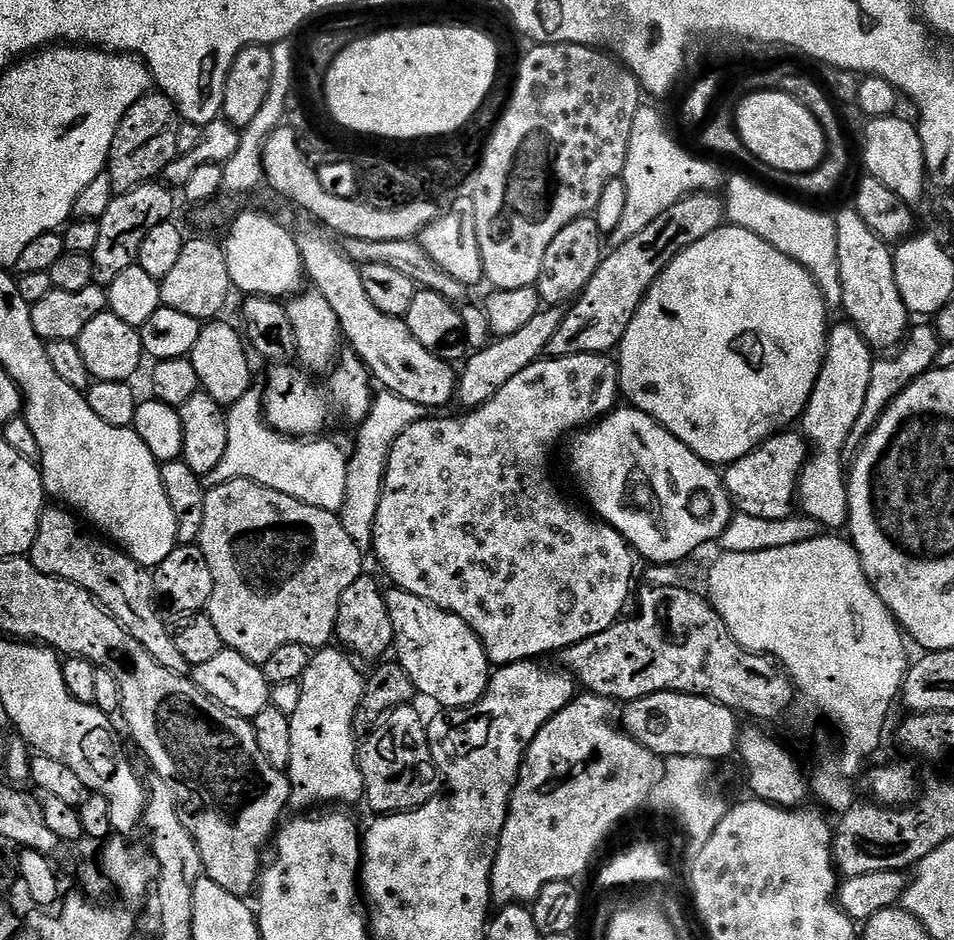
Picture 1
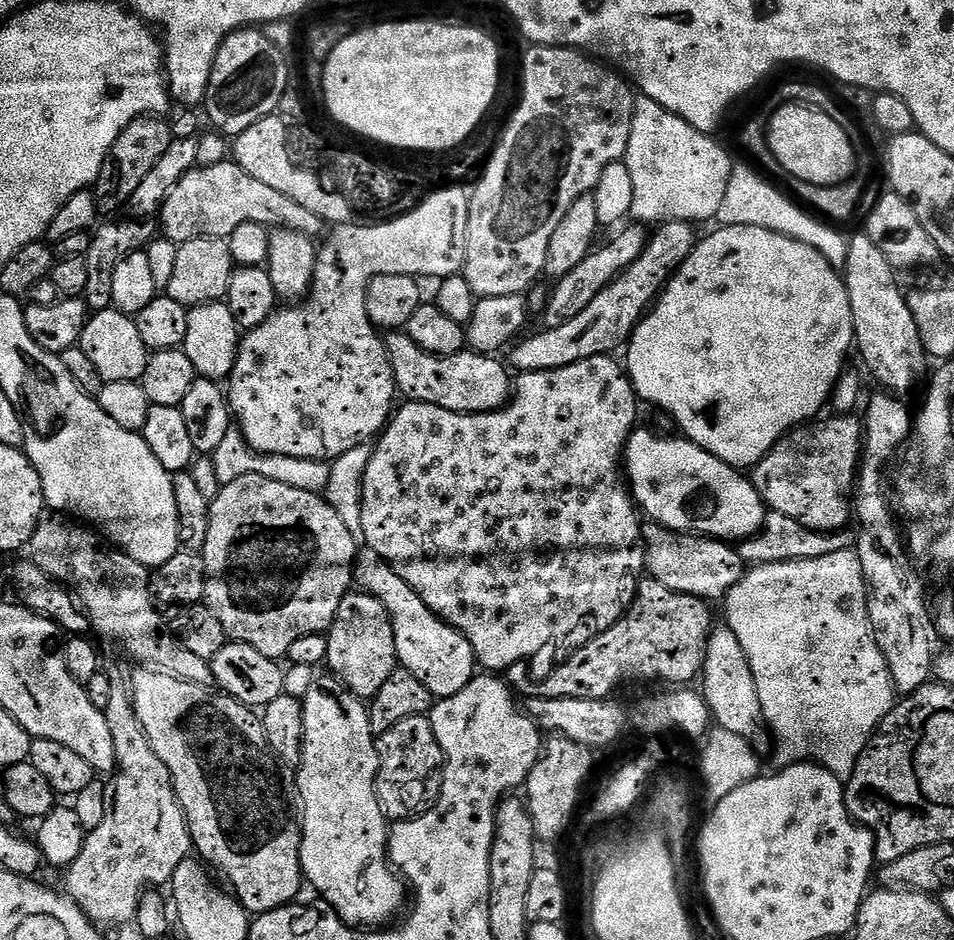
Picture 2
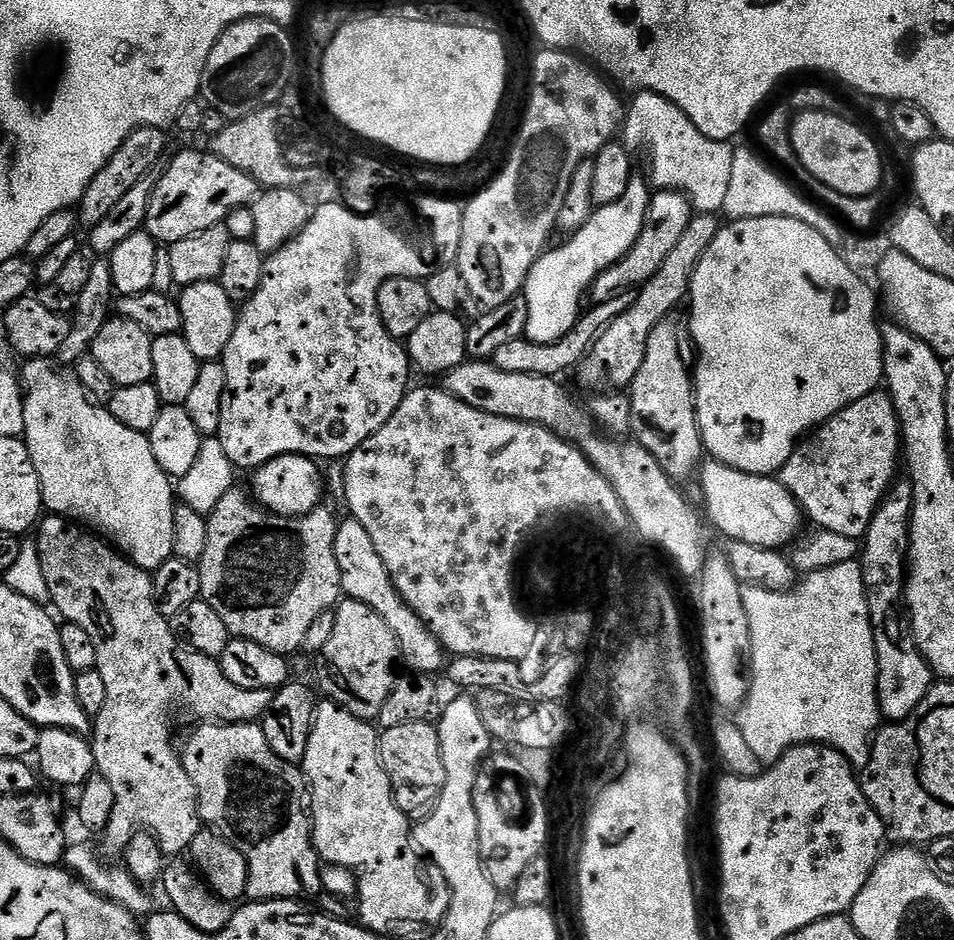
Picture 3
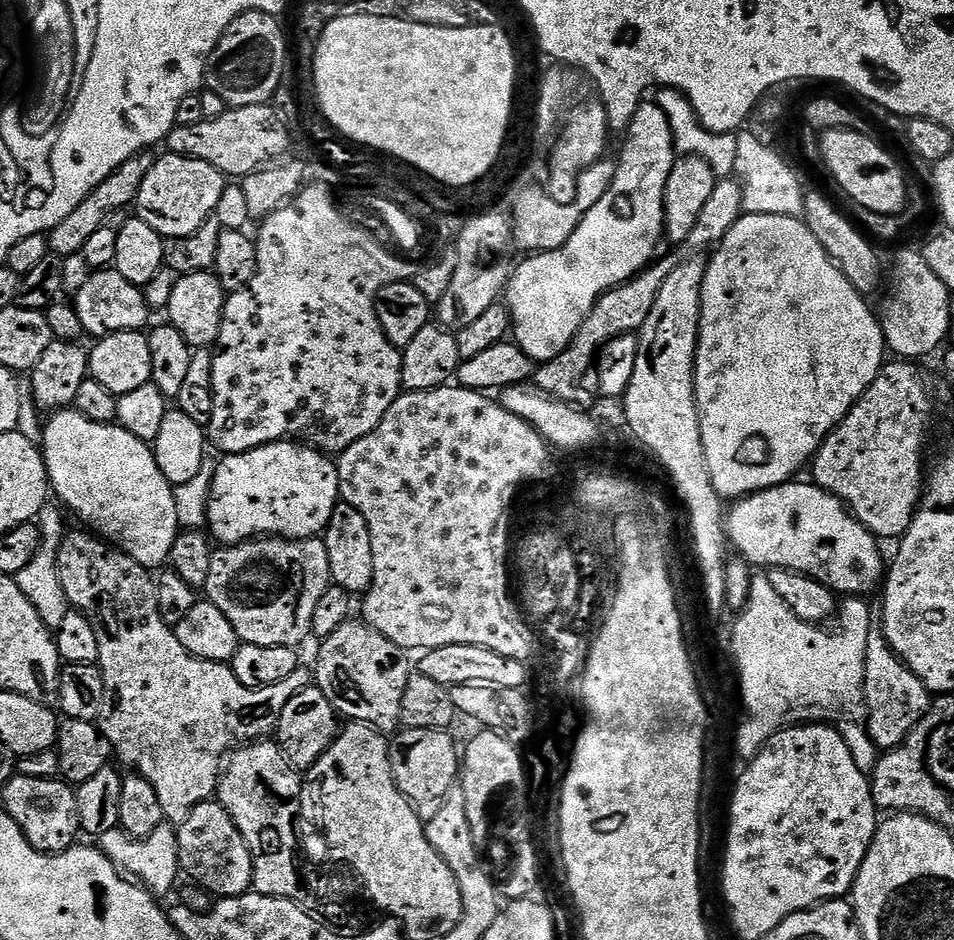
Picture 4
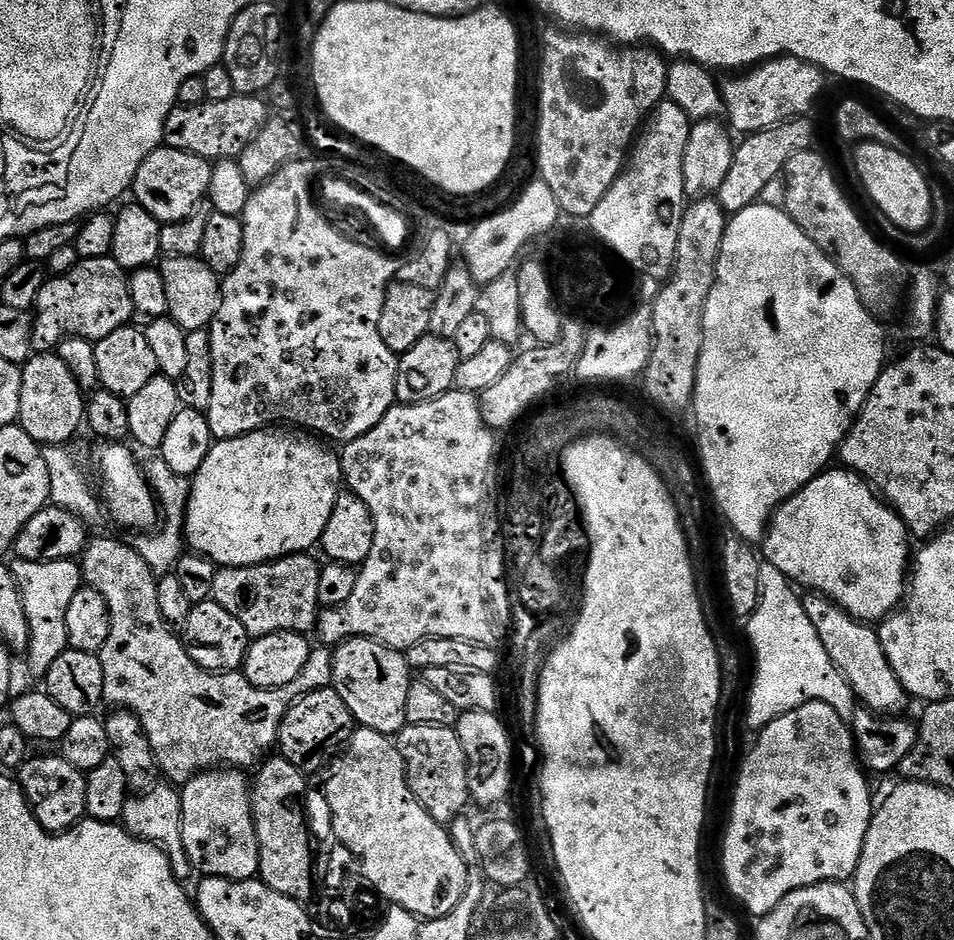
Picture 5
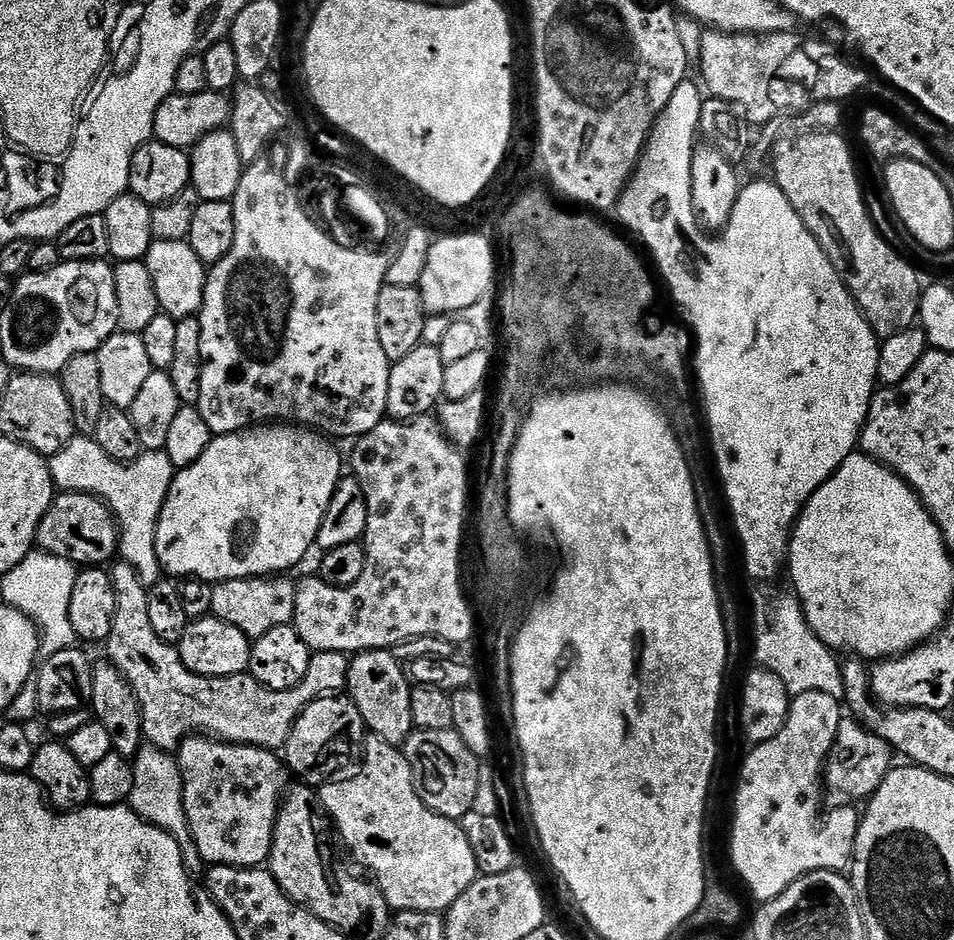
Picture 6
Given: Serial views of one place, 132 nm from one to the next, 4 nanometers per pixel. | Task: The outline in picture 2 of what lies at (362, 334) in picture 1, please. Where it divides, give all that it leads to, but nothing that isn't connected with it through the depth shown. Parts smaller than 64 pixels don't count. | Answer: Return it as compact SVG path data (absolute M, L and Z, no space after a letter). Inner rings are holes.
M404 330L389 331L384 336L384 345L388 347L397 393L405 401L417 400L430 406L442 406L442 410L478 414L496 412L509 403L514 395L513 373L507 367L504 369L496 361L499 359L495 355L471 350L449 356L430 354L419 348Z

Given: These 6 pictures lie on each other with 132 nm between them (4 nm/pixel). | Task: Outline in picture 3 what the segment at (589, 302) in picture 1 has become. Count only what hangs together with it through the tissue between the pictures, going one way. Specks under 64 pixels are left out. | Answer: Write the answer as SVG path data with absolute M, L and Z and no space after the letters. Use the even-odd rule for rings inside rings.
M623 295L601 304L592 304L589 312L585 311L570 332L558 338L558 342L539 344L533 340L521 338L509 342L507 346L501 346L498 354L492 356L491 363L495 364L498 370L504 370L506 374L542 374L553 378L563 377L563 372L571 373L577 367L601 333L610 326L610 322L614 322L614 318L618 318L627 310L629 303L629 297Z

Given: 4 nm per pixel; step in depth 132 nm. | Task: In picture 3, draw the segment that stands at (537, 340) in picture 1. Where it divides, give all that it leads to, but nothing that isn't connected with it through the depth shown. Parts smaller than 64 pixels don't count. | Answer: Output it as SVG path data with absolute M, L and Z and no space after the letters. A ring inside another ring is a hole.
M656 190L651 193L648 209L645 212L644 225L633 248L625 254L616 264L610 265L602 270L590 287L590 298L592 304L601 304L607 300L613 300L619 296L631 293L639 289L666 262L674 250L674 245L682 239L686 226L690 226L694 215L692 203L685 198L683 192L669 192L667 190Z

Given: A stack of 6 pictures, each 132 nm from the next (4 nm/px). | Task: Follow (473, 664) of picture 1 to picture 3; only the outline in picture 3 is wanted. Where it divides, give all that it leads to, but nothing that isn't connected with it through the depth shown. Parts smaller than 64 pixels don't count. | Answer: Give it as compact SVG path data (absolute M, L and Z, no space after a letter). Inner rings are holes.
M351 518L341 519L336 526L336 537L334 538L334 558L338 558L338 570L340 571L340 591L347 599L357 600L390 626L394 634L402 660L409 664L411 671L416 674L436 674L446 664L446 653L444 647L438 642L438 638L418 618L416 612L411 612L404 599L398 594L398 590L392 581L392 575L388 573L388 567L382 562L378 550L374 547L374 541L370 534L366 534L362 522Z

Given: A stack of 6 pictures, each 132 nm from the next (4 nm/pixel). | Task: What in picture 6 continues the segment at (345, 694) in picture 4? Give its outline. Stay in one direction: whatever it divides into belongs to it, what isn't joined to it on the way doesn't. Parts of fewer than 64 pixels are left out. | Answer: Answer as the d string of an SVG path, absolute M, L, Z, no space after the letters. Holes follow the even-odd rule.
M391 651L358 652L348 665L347 695L352 697L358 714L362 714L364 727L377 740L403 746L414 731L410 714L410 694L413 685L408 679L405 665L394 659Z

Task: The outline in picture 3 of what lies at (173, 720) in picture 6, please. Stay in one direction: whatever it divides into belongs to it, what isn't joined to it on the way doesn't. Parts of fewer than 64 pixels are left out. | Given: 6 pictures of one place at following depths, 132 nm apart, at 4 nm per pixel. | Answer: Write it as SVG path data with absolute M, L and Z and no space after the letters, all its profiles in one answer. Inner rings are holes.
M48 514L39 521L34 539L43 577L49 587L51 607L57 613L60 611L67 623L82 626L82 630L90 634L98 653L95 671L102 674L102 682L106 685L106 702L90 728L96 772L106 778L114 790L114 814L110 814L110 822L102 833L103 855L123 857L130 838L134 838L136 832L146 831L160 844L165 857L179 857L187 853L194 838L202 831L202 821L192 780L186 774L177 745L176 748L172 745L172 715L176 707L193 716L196 722L250 724L259 721L268 711L274 693L234 686L234 682L222 674L219 659L184 647L172 633L169 617L163 616L154 602L151 575L99 535L90 534L89 529L62 516Z

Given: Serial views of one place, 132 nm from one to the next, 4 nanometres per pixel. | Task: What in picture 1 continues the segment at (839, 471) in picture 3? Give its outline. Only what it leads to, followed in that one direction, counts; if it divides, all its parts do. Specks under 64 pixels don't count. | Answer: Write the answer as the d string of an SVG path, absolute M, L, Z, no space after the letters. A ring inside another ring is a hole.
M785 430L759 444L750 454L727 465L722 472L724 488L732 500L735 511L753 518L791 517L798 500L798 477L809 455L810 448L805 437L799 431Z

